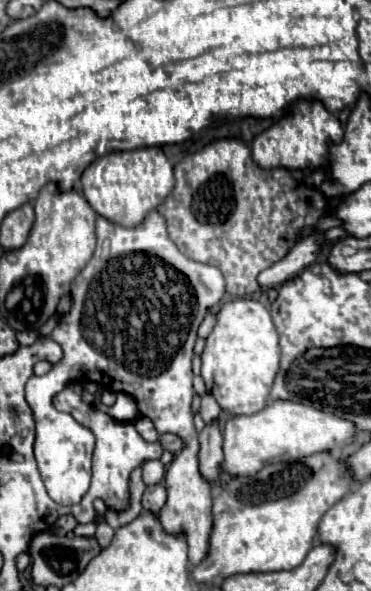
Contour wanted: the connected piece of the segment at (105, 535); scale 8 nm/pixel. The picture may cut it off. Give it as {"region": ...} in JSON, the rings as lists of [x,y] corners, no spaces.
{"region":[[[106,523],[98,525],[98,529],[96,529],[96,541],[100,543],[100,549],[108,547],[108,543],[112,541],[112,537],[114,537],[114,529],[110,525],[106,525]]]}

